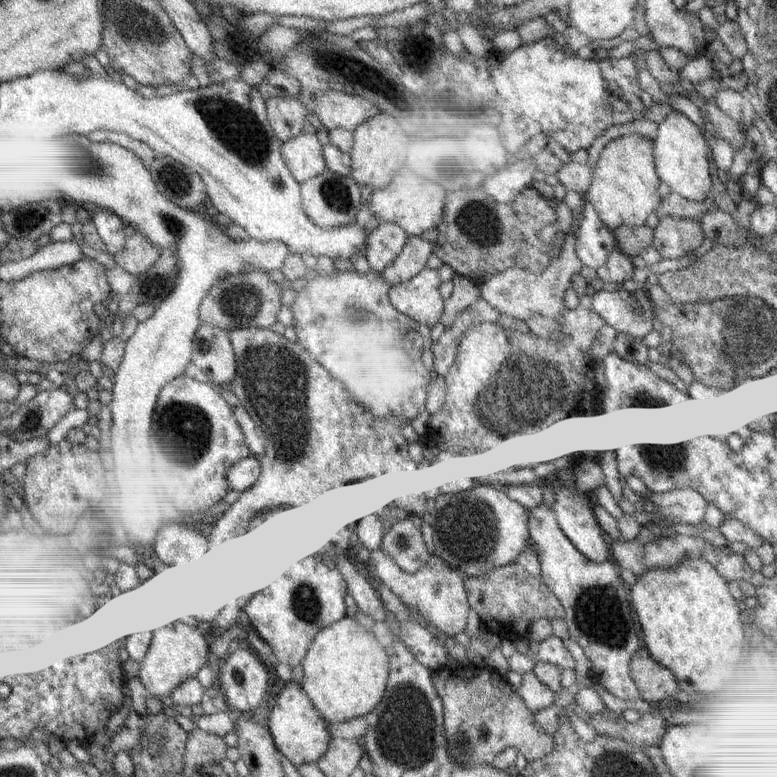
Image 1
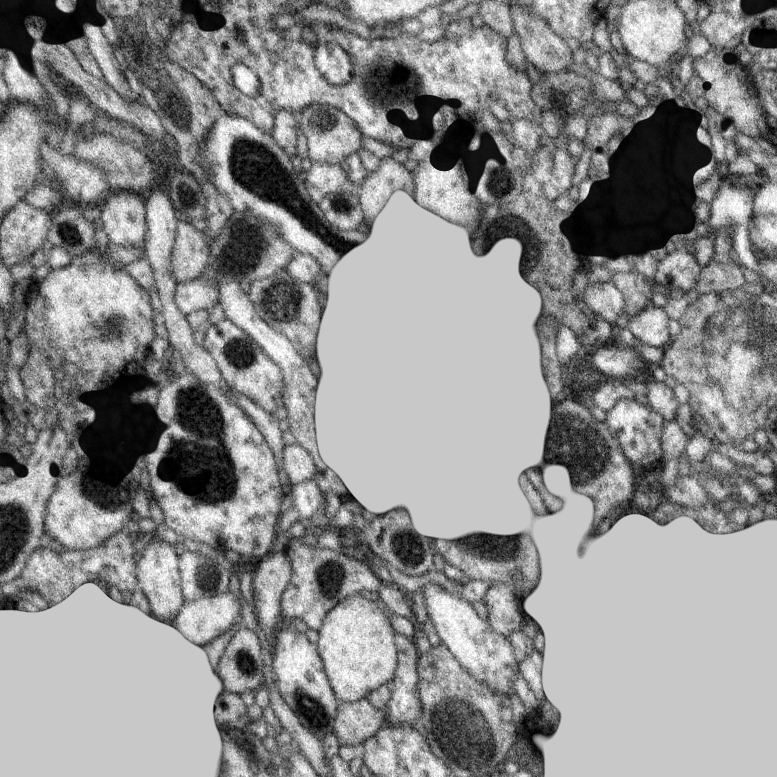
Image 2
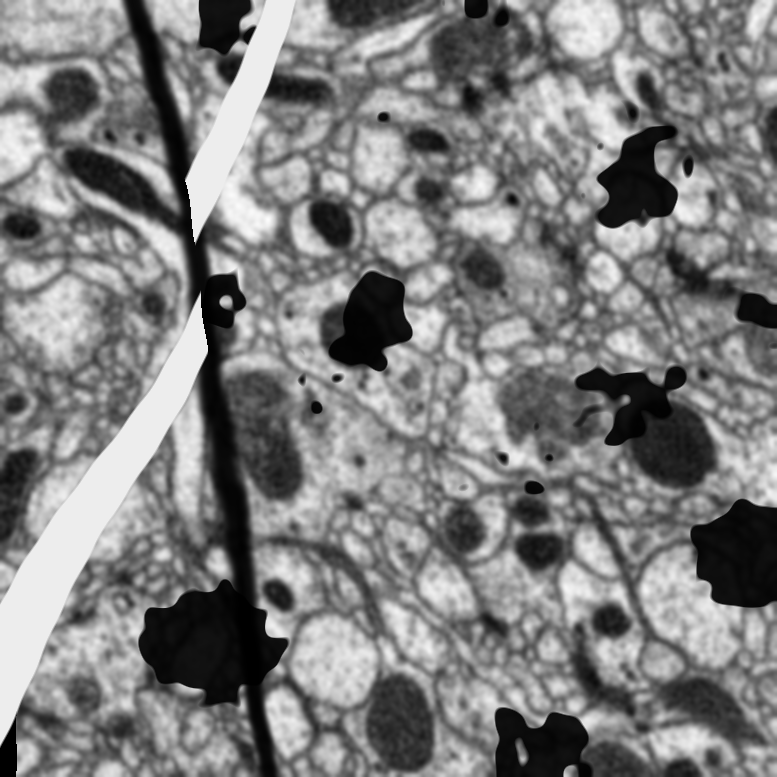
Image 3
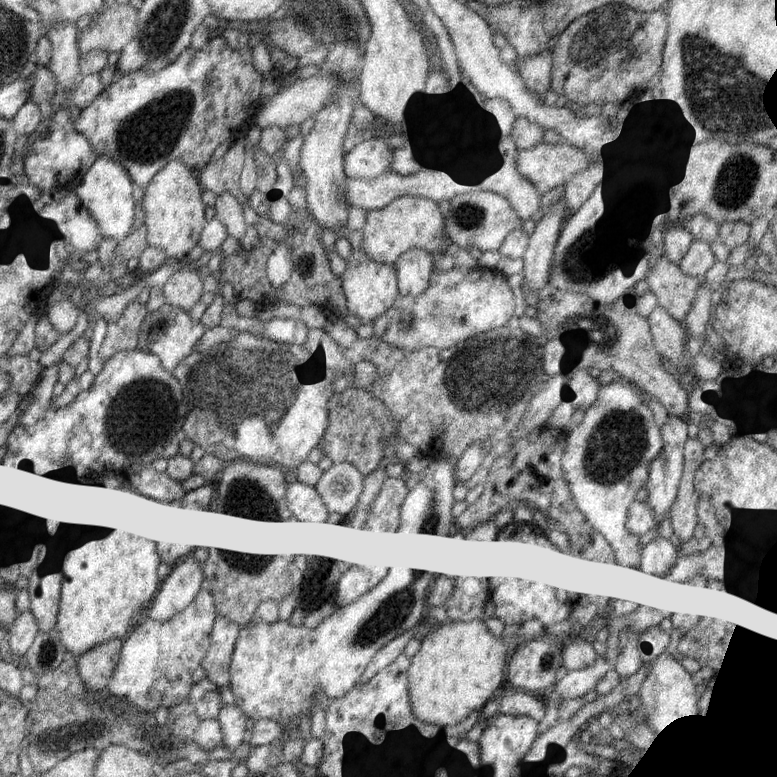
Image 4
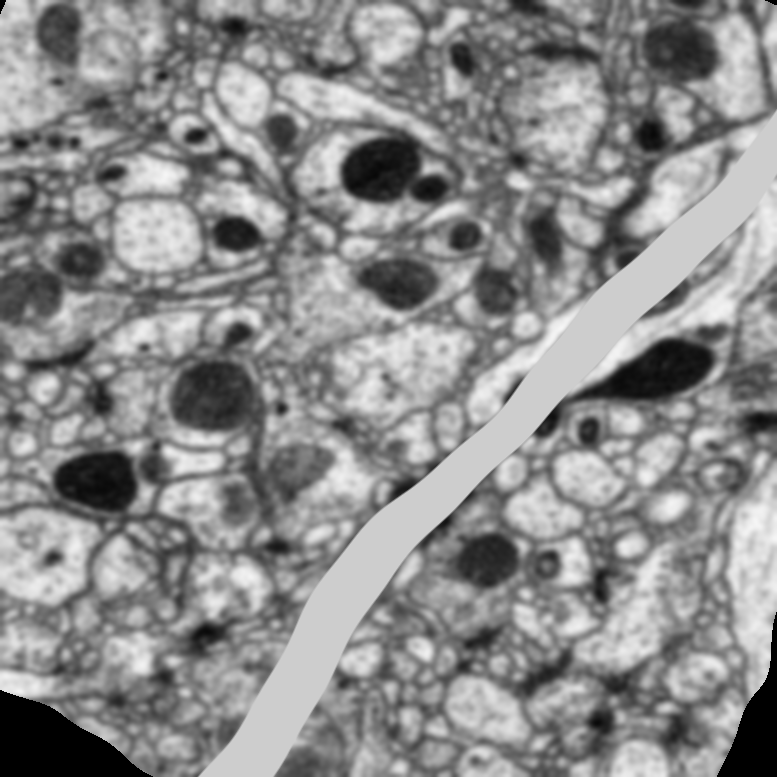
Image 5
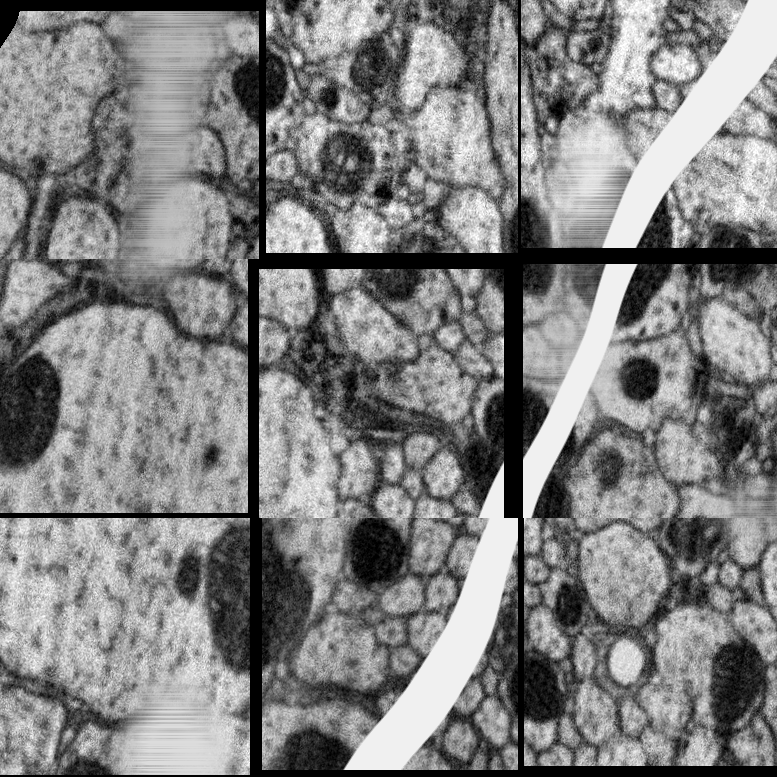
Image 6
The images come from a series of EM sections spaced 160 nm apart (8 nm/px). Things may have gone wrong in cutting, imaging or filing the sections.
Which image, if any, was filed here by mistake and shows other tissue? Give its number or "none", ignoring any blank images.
6

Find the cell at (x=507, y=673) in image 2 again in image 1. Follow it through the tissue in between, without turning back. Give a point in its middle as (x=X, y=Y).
(x=438, y=593)

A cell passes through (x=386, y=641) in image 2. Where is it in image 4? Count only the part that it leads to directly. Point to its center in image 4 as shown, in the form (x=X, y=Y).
(x=458, y=666)

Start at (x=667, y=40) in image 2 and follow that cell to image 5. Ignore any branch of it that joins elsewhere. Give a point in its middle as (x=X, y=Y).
(x=638, y=768)

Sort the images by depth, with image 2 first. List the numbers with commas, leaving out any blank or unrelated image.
2, 5, 1, 3, 4

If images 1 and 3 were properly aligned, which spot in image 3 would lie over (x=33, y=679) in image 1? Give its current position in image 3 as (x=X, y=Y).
(x=76, y=678)

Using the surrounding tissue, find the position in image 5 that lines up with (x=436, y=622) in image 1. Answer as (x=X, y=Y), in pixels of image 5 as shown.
(x=152, y=324)

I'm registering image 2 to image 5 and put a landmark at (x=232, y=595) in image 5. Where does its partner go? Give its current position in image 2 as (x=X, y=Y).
(x=648, y=422)

